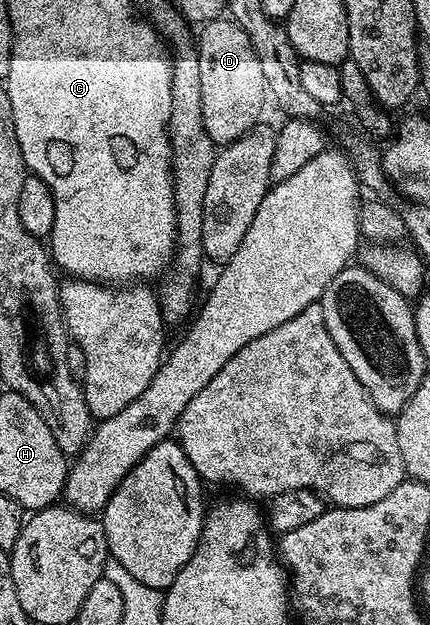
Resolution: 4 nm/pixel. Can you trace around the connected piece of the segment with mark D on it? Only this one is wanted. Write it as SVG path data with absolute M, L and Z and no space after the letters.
M221 17L203 24L198 31L198 42L195 44L198 53L198 82L202 85L202 121L210 141L217 145L227 145L238 141L251 127L261 122L260 114L266 103L266 88L262 77L262 65L250 45L250 37L230 17Z

